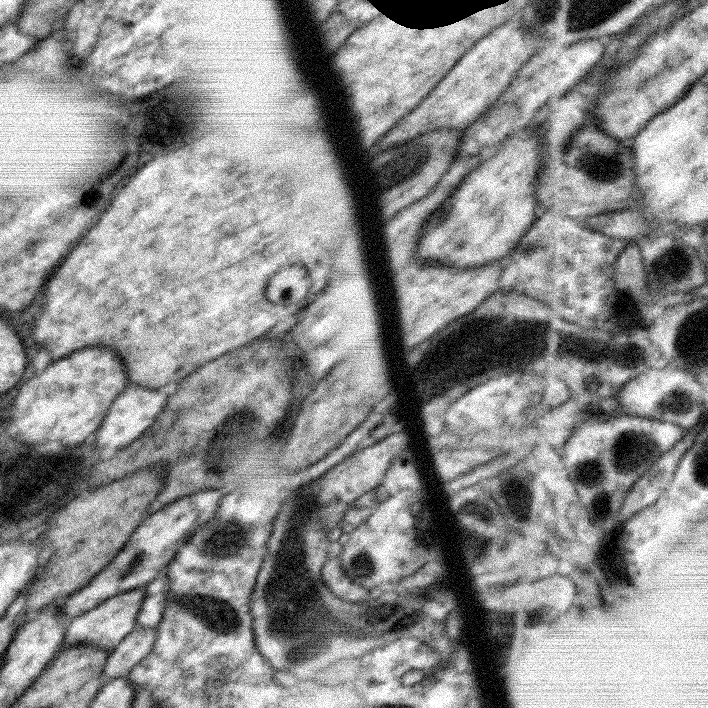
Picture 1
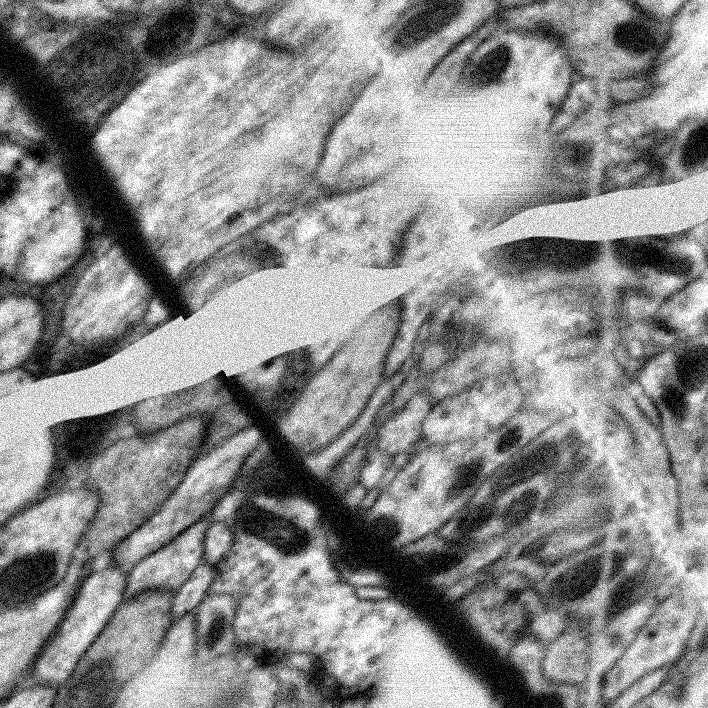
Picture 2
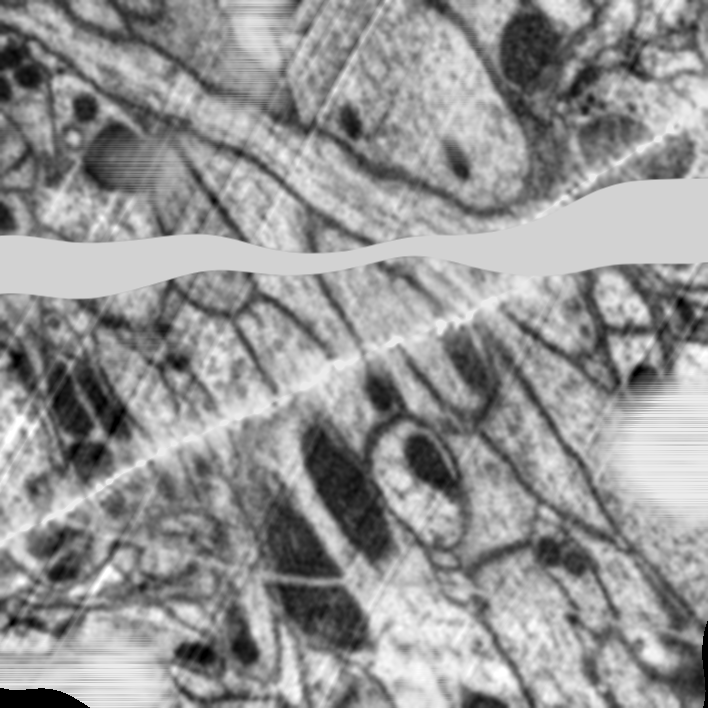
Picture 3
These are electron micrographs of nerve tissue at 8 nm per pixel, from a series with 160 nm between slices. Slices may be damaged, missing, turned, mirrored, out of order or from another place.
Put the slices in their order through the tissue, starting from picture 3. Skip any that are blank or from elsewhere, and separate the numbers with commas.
3, 2, 1

